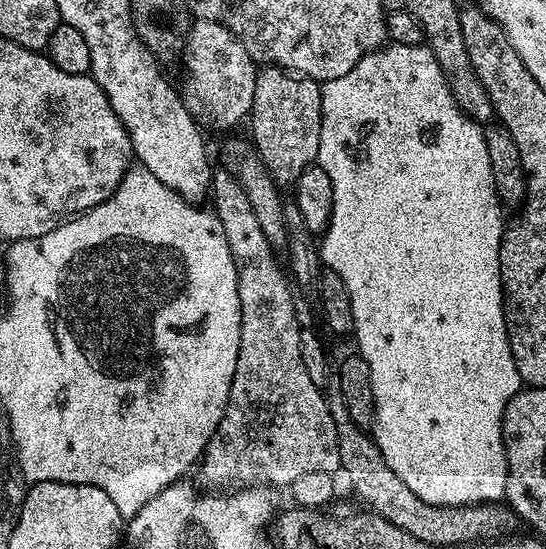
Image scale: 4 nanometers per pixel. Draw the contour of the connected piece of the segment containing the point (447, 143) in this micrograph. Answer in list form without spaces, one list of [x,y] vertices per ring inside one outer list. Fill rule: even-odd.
[[[389,43],[374,49],[361,57],[359,63],[347,71],[347,75],[339,75],[339,79],[331,79],[321,85],[321,134],[316,164],[321,165],[331,179],[333,206],[331,219],[319,241],[319,261],[327,269],[329,265],[328,272],[332,276],[343,279],[351,295],[356,352],[367,359],[371,367],[371,391],[375,403],[371,436],[387,467],[391,467],[391,471],[395,471],[395,475],[399,475],[399,479],[403,479],[403,483],[429,505],[497,503],[504,498],[507,487],[507,455],[505,440],[501,437],[501,424],[507,403],[523,388],[505,326],[505,290],[501,283],[503,206],[497,200],[485,129],[457,106],[453,92],[449,90],[449,79],[432,51],[424,44],[416,44]]]

